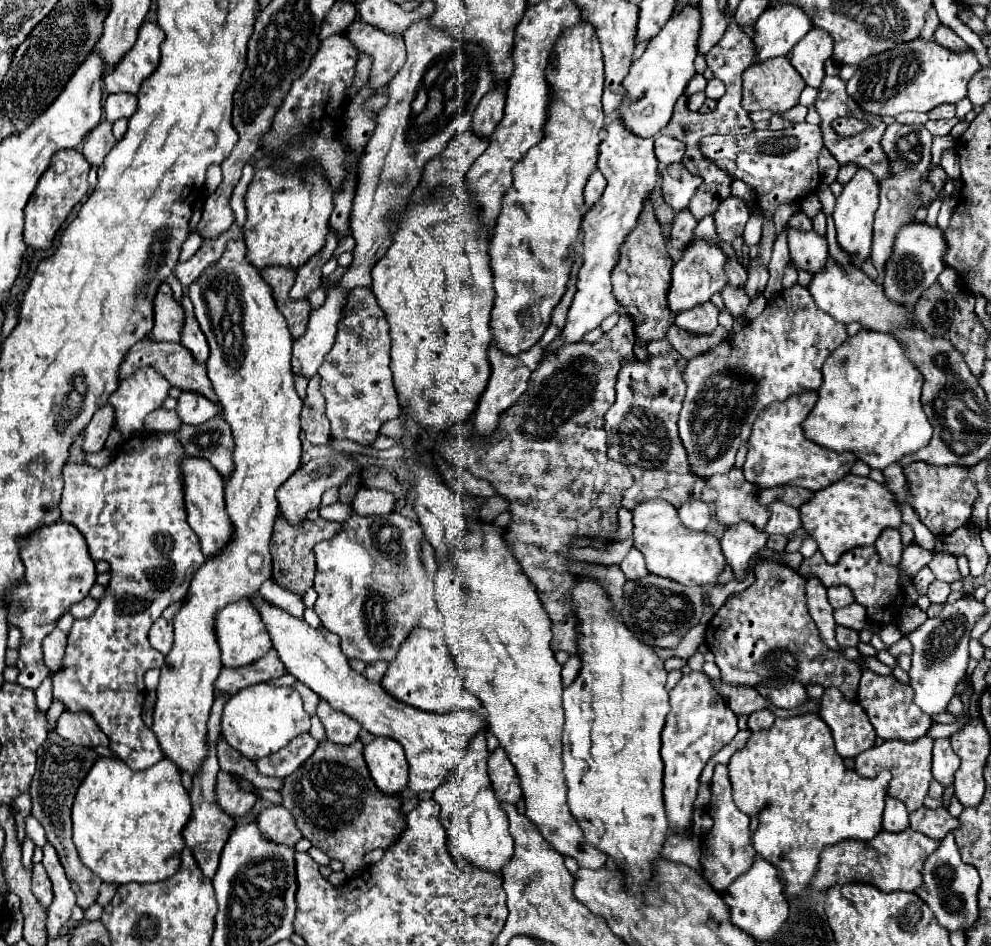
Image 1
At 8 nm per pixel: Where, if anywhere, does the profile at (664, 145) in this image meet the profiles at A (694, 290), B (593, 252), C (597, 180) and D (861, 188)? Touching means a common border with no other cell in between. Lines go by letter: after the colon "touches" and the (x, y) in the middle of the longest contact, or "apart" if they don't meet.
A: apart
B: touches (655, 155)
C: apart
D: apart

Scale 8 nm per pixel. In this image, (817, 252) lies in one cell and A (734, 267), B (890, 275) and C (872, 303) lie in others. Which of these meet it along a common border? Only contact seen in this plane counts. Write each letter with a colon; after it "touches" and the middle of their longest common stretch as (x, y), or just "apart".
A: apart
B: apart
C: touches (822, 266)

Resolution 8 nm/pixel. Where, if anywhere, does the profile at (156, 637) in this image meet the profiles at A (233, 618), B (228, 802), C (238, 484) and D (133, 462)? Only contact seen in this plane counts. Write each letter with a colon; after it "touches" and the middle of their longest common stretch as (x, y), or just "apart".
A: apart
B: apart
C: touches (173, 639)
D: touches (151, 643)

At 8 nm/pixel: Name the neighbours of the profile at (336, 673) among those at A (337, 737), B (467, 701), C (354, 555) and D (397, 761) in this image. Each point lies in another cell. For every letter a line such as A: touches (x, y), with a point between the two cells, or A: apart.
A: touches (342, 712)
B: touches (416, 708)
C: touches (339, 640)
D: touches (404, 753)

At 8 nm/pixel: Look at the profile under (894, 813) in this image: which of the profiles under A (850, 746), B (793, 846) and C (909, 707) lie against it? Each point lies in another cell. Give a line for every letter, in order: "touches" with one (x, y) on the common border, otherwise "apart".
A: apart
B: touches (882, 812)
C: apart

